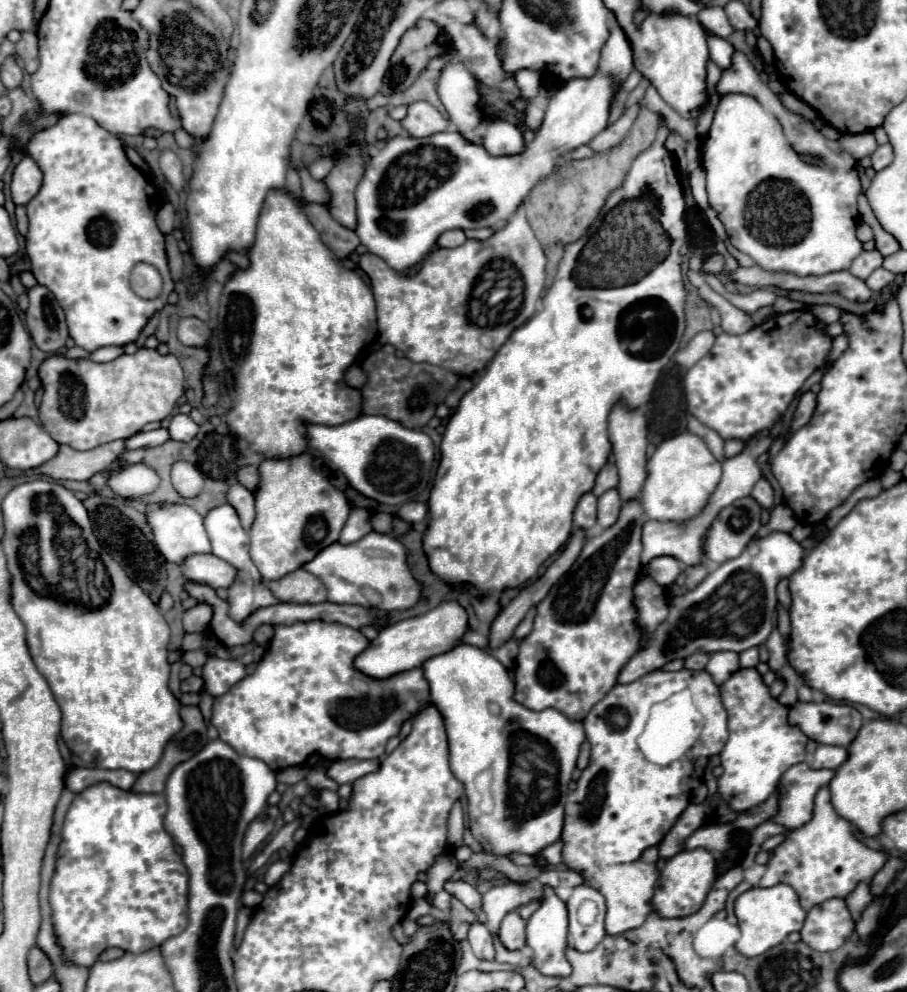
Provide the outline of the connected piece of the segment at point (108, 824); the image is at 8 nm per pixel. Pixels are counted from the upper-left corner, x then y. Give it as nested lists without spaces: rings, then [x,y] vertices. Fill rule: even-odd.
[[[96,783],[86,787],[84,791],[76,793],[64,825],[62,825],[62,835],[60,835],[60,849],[56,853],[56,871],[50,883],[50,905],[52,905],[52,925],[56,933],[56,941],[64,953],[64,959],[68,965],[82,965],[90,969],[100,953],[110,947],[120,947],[130,953],[144,953],[148,949],[160,947],[168,937],[174,937],[182,933],[188,925],[188,871],[184,869],[180,853],[176,853],[176,845],[172,841],[172,835],[164,829],[164,813],[166,813],[166,797],[160,793],[136,793],[136,791],[124,791],[118,789],[112,783]]]

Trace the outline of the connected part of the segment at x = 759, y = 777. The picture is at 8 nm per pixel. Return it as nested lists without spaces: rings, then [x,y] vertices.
[[[738,669],[720,685],[720,697],[728,711],[730,737],[720,753],[724,773],[718,779],[718,793],[732,811],[740,813],[766,801],[778,787],[782,773],[804,761],[808,737],[788,723],[788,707],[770,695],[768,685],[756,669]]]

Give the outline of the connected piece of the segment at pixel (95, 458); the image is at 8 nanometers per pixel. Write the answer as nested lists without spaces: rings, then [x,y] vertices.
[[[124,439],[106,443],[96,449],[88,449],[88,451],[78,451],[68,445],[60,445],[60,451],[52,461],[26,473],[46,473],[54,479],[86,481],[92,475],[108,469],[122,455],[122,451],[126,451]]]

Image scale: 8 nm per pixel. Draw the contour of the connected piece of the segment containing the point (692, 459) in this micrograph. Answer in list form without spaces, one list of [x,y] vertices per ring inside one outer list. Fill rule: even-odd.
[[[686,431],[666,439],[656,447],[654,455],[648,459],[648,479],[642,491],[642,505],[646,517],[664,523],[690,521],[706,507],[710,495],[714,493],[720,481],[720,475],[722,475],[720,461],[714,459],[714,455],[708,451],[706,443],[700,437]]]

